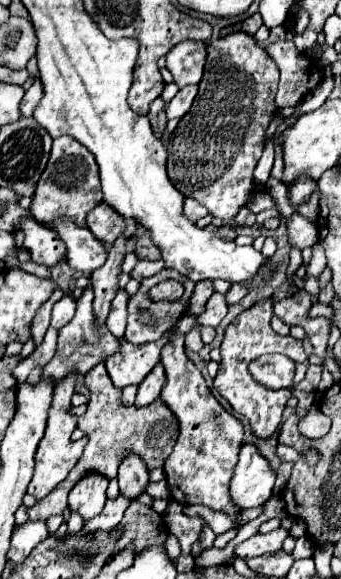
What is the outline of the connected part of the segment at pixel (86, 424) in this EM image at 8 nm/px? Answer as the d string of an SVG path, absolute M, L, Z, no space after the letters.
M97 364L91 372L85 374L85 386L89 388L91 396L89 396L87 412L79 418L79 430L83 430L89 438L87 446L83 450L83 456L77 462L77 466L69 472L69 476L61 484L57 484L57 488L53 488L53 492L49 492L45 498L37 500L35 506L31 506L27 510L31 520L39 520L39 518L47 520L51 514L63 514L67 508L67 496L69 496L71 488L77 484L77 480L81 480L81 476L85 476L85 472L97 472L97 474L105 476L107 480L113 480L117 476L119 464L129 454L141 456L141 460L145 460L145 464L147 464L147 470L163 468L165 460L169 458L169 454L177 442L177 436L179 436L177 418L173 416L173 412L167 408L167 404L161 398L145 408L123 406L121 394L113 386L113 382L105 370L105 364Z

